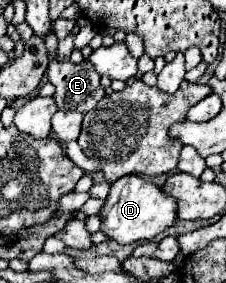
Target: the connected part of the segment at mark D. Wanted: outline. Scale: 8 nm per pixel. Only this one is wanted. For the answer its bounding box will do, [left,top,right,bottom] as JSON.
[99,176,175,244]

